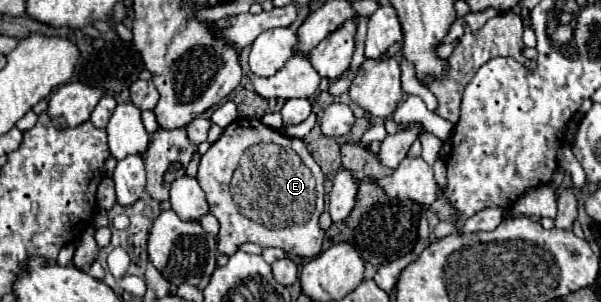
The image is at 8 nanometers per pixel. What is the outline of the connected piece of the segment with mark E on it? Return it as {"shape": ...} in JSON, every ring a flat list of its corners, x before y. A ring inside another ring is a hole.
{"shape":[[237,118,223,130,221,138,211,144,211,148,201,156,197,182,207,196,211,214,221,224,217,240,219,252,231,256,245,242,255,242,261,248,275,246,285,250,287,254,297,254,305,258,315,258,321,252,325,232,319,228,317,220,323,212,325,174,311,158,311,152,307,150,303,140,279,134,257,118]]}

